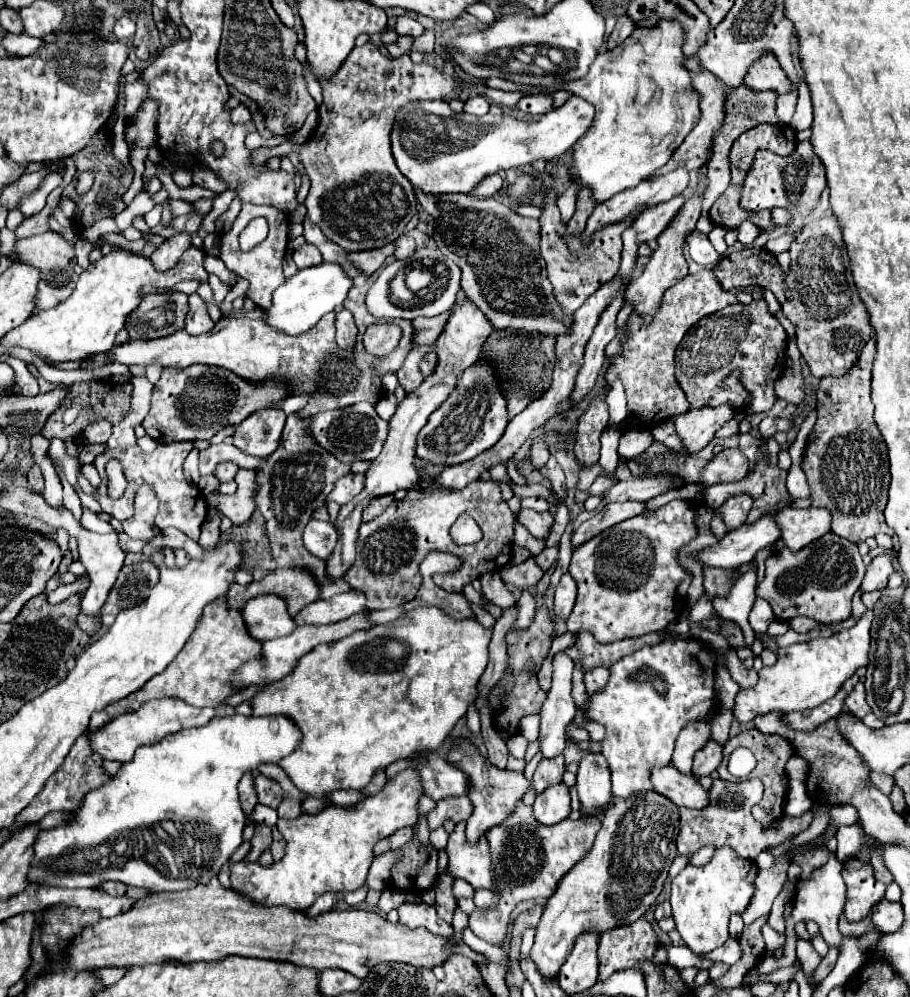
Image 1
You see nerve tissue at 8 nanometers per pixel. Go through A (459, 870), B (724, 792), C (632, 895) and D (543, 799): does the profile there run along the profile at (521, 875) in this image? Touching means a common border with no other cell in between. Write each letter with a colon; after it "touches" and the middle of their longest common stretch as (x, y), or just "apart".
A: touches (491, 862)
B: apart
C: touches (577, 863)
D: touches (541, 823)

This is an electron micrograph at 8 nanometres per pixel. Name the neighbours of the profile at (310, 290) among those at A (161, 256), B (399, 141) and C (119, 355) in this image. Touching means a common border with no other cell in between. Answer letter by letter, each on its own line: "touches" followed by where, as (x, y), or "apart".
A: apart
B: apart
C: touches (299, 333)

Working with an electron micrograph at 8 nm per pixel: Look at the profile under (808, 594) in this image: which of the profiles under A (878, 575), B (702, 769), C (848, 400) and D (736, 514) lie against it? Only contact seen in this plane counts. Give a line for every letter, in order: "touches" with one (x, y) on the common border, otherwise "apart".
A: touches (863, 579)
B: apart
C: touches (843, 537)
D: apart

